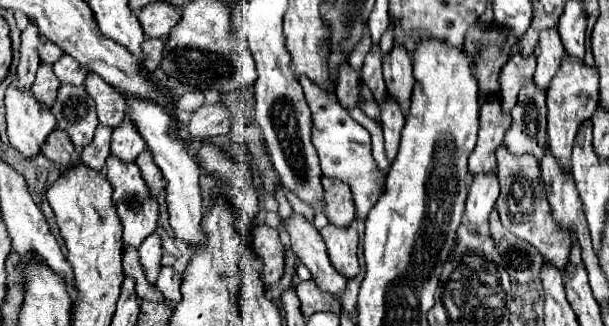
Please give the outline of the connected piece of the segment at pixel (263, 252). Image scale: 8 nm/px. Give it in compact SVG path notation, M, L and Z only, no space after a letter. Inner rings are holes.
M255 226L253 228L253 248L257 256L265 262L263 266L263 278L267 286L273 286L283 276L285 268L285 250L279 240L277 228L271 226Z

